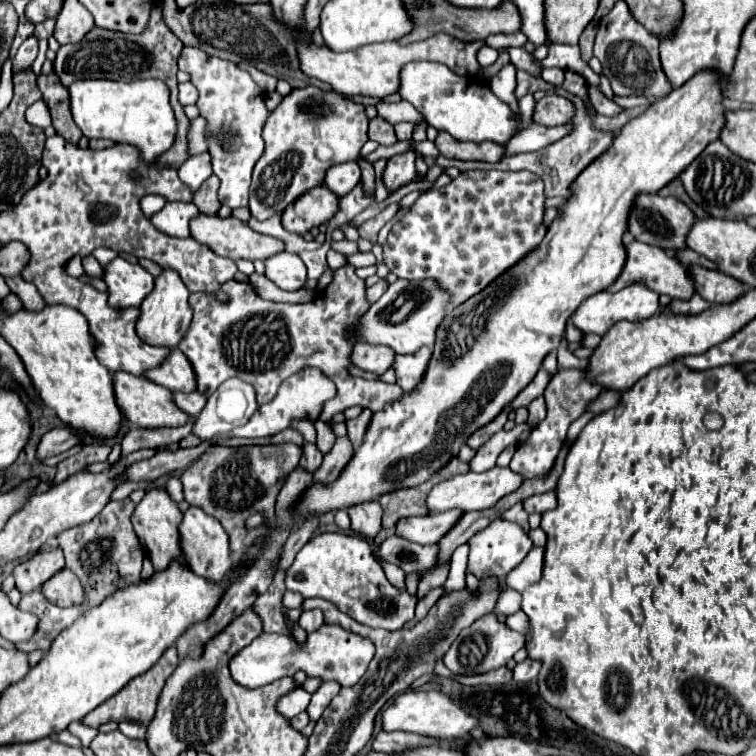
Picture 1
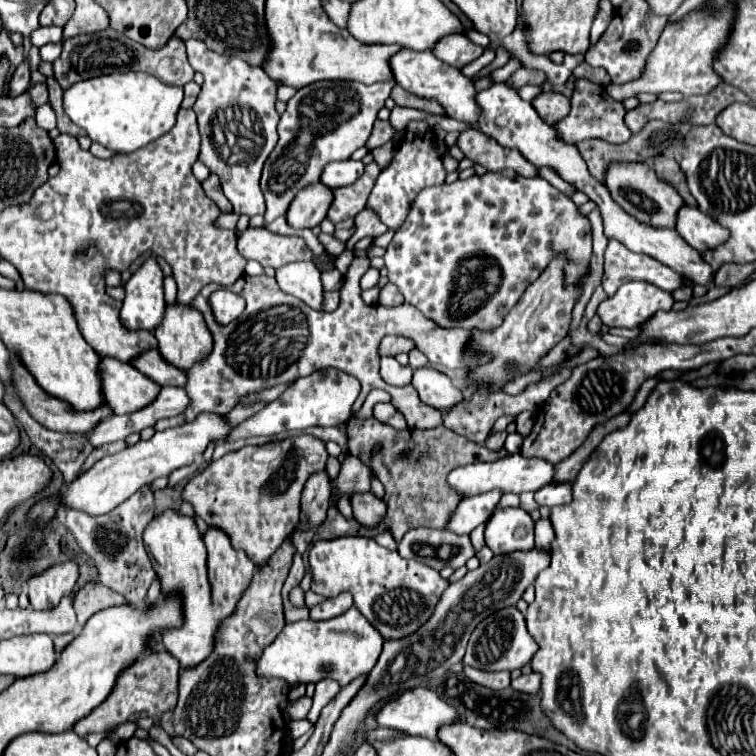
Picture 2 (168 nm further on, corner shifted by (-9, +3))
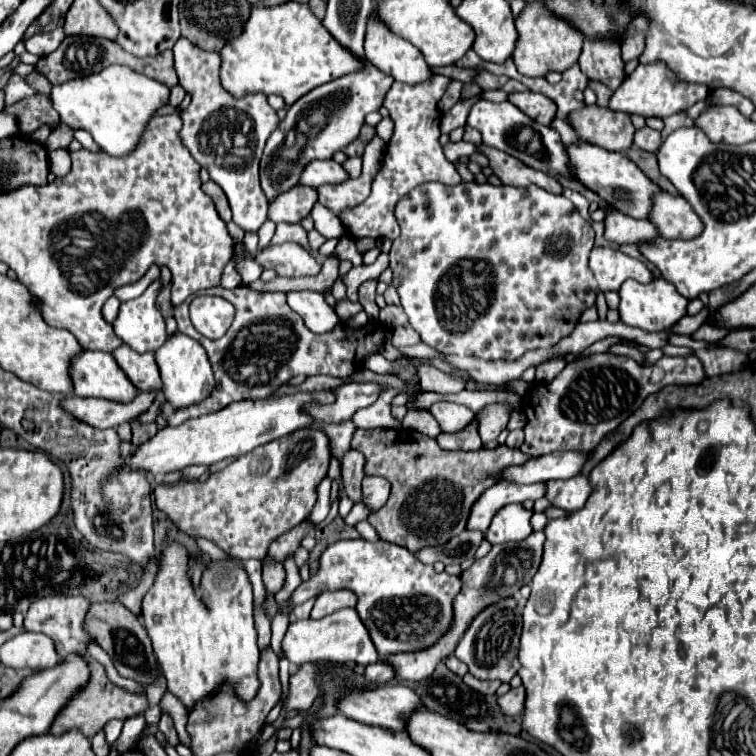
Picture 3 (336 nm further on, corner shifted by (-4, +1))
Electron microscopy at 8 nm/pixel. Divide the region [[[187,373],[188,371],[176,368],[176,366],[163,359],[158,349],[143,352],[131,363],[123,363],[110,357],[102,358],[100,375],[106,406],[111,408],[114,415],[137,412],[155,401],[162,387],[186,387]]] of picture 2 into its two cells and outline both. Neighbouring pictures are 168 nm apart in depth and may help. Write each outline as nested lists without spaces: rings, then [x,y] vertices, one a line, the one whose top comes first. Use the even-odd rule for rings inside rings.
[[[158,349],[143,352],[130,364],[133,364],[146,378],[160,384],[160,387],[186,387],[188,382],[188,371],[176,368],[163,359]]]
[[[106,357],[101,359],[100,375],[106,406],[111,408],[114,415],[131,414],[145,408],[145,406],[155,401],[158,393],[162,390],[160,384],[146,378],[133,364],[123,363],[115,358]]]

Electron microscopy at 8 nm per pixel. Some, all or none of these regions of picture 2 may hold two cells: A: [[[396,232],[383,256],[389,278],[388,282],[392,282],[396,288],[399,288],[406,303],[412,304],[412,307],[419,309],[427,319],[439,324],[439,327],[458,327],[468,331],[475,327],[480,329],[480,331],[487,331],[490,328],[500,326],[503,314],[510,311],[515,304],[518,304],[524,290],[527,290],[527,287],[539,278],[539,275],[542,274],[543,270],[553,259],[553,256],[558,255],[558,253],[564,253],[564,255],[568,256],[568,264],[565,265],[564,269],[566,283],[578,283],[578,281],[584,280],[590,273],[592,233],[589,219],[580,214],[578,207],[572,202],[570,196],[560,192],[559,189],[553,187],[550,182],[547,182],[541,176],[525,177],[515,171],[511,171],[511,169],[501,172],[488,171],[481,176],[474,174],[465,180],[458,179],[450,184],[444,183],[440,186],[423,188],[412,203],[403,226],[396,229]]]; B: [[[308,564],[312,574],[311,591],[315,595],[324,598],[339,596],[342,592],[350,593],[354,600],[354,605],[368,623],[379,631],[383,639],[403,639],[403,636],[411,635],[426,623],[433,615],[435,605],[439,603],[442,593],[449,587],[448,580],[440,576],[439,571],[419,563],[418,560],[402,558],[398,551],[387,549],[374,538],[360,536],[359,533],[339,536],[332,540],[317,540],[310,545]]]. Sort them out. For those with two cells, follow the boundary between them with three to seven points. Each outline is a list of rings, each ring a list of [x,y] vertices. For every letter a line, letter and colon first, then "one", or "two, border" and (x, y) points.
A: one
B: one

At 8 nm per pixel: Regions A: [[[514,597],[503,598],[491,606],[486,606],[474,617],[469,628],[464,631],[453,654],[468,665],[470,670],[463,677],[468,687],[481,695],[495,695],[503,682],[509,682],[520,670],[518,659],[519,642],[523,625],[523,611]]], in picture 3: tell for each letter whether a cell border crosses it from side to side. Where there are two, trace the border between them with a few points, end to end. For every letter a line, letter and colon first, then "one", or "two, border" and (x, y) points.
A: two, border (469, 673), (480, 679), (497, 679), (500, 683)

